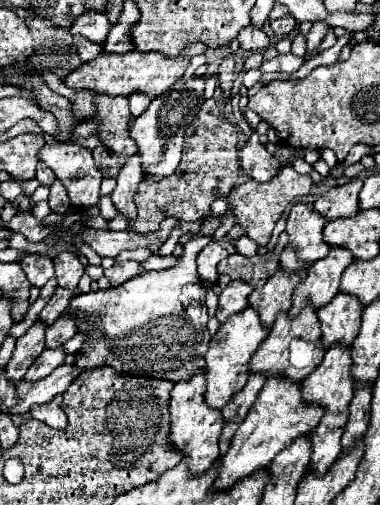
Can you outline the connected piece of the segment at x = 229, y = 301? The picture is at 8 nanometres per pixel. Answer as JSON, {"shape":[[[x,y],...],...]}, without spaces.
{"shape":[[[231,281],[219,295],[219,309],[217,319],[219,323],[225,323],[231,315],[243,311],[247,307],[247,297],[251,295],[253,287],[243,281]]]}

